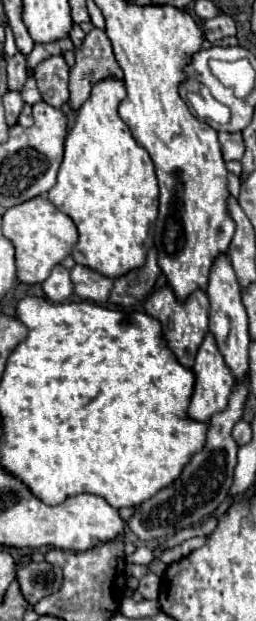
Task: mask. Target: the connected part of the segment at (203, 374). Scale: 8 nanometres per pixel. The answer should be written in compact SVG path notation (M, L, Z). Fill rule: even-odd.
M207 335L203 345L199 347L193 373L195 389L187 417L193 421L209 423L215 413L225 411L229 395L235 387L235 379L227 369L213 335Z

